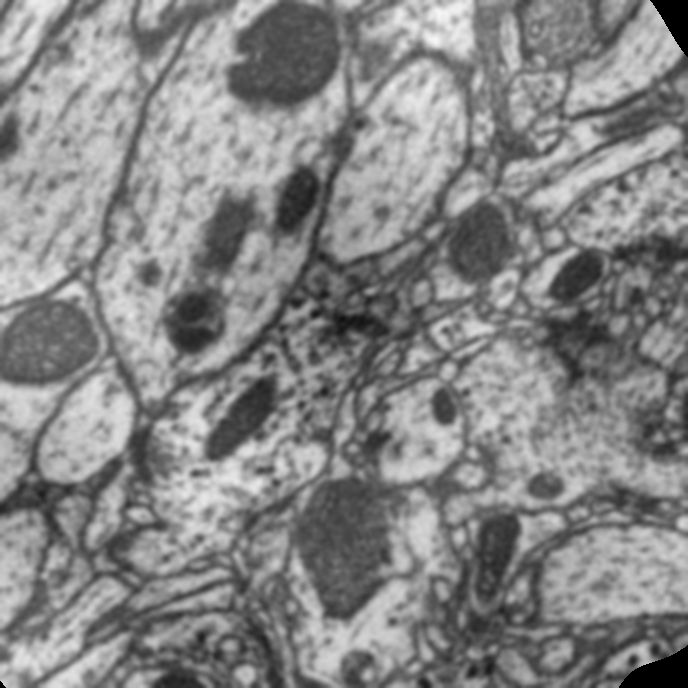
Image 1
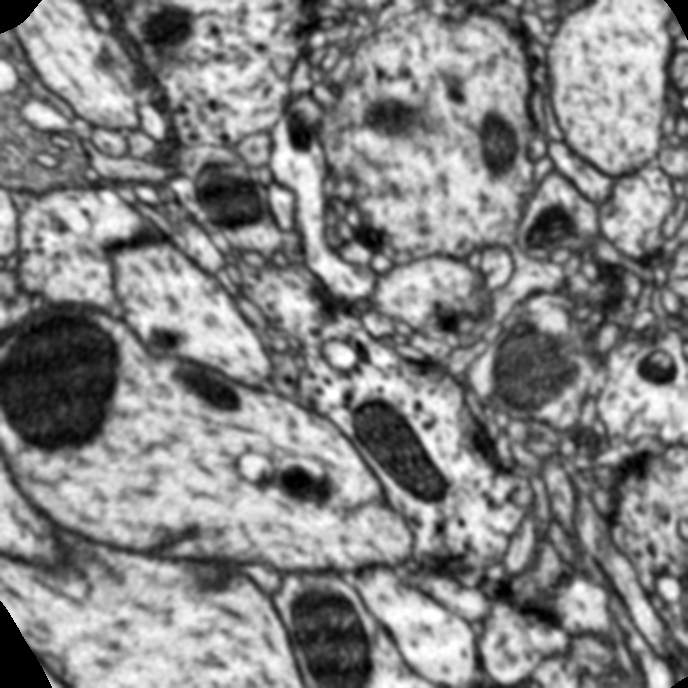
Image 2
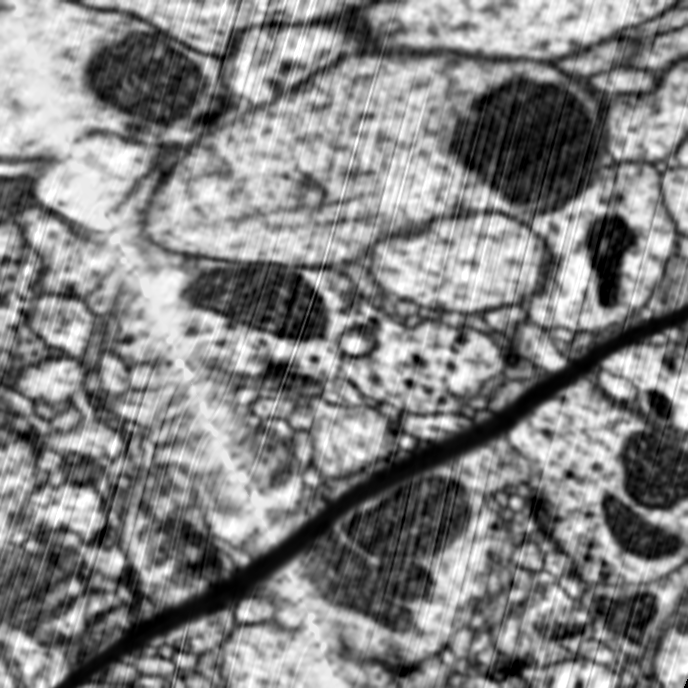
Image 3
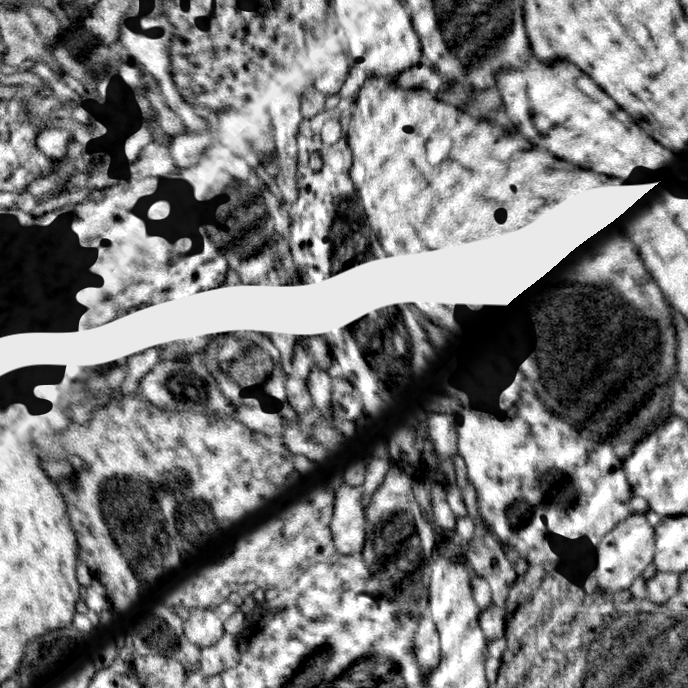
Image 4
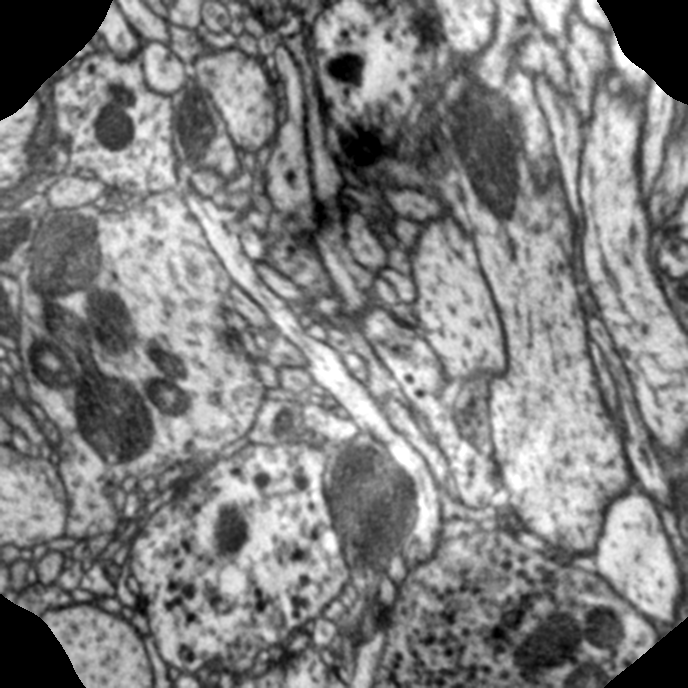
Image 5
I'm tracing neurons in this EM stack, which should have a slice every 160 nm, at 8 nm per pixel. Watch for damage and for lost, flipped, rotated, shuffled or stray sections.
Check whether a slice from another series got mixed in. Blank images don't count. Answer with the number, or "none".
none

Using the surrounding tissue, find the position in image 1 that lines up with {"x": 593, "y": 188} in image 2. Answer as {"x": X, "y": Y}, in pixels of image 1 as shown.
{"x": 531, "y": 569}

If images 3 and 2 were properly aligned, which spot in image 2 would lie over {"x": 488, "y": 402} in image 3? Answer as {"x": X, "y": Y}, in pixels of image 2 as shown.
{"x": 259, "y": 239}

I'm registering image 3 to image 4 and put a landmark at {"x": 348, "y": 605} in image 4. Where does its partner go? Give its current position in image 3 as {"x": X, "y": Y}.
{"x": 566, "y": 426}

